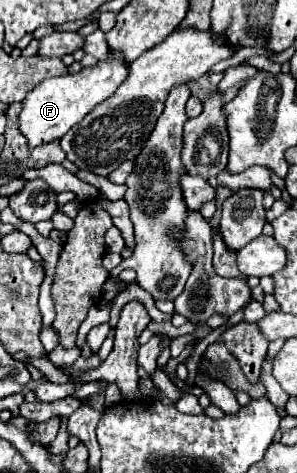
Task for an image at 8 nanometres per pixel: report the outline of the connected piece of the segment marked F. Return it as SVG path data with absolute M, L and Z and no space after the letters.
M109 51L109 55L93 67L83 67L79 73L51 77L41 81L25 99L23 111L19 113L21 133L27 137L29 145L41 145L53 139L61 139L73 125L77 125L95 105L103 103L117 91L117 87L125 81L129 71L129 61L121 55L121 51Z

